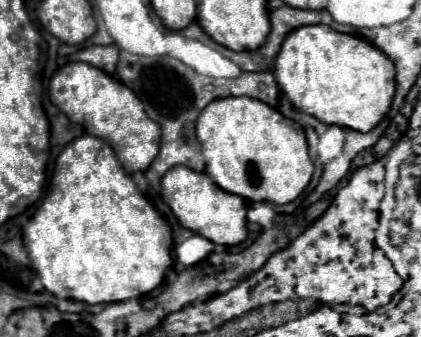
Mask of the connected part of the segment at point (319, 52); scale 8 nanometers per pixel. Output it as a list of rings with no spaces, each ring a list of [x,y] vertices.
[[[300,26],[292,30],[274,62],[274,78],[296,110],[324,124],[370,132],[392,106],[396,92],[394,62],[368,40],[340,34],[330,26]]]

